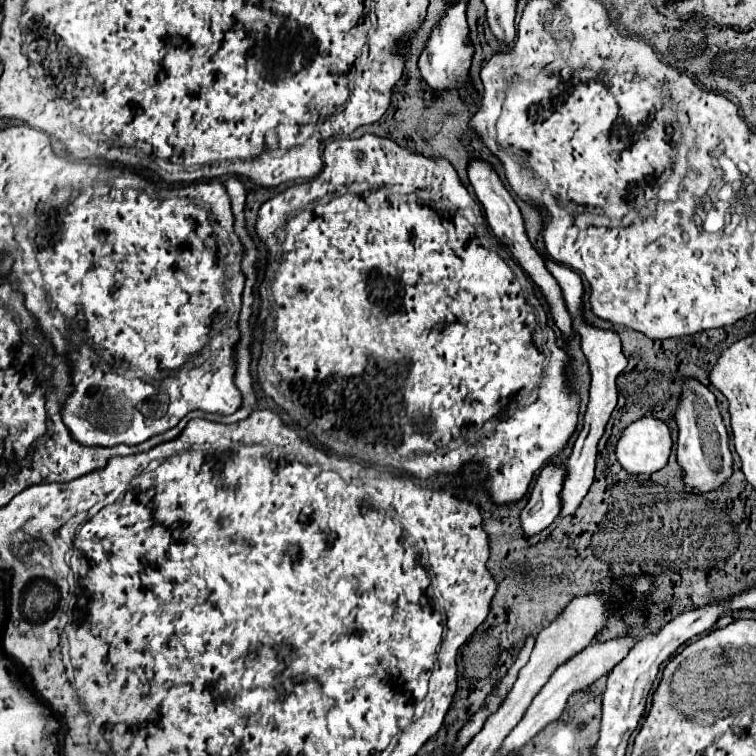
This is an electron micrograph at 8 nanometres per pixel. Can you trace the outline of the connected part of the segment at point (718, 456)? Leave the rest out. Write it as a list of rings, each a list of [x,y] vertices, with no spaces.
[[[689,378],[683,382],[683,400],[679,402],[675,420],[679,424],[677,464],[683,472],[683,484],[691,490],[713,492],[727,484],[733,474],[733,456],[729,450],[729,434],[721,420],[715,396],[701,382]]]

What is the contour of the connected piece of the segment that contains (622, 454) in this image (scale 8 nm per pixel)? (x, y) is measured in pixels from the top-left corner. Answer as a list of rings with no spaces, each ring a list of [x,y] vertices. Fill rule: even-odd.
[[[643,418],[627,426],[619,444],[617,460],[633,474],[653,474],[667,466],[673,440],[669,428],[655,418]]]

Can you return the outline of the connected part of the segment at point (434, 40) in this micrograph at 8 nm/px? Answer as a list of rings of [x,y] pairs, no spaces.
[[[457,2],[449,6],[439,22],[433,26],[429,40],[425,42],[425,48],[419,56],[419,70],[423,80],[435,88],[435,90],[447,90],[447,88],[461,88],[469,86],[469,66],[471,66],[473,48],[469,44],[469,28],[465,18],[465,2]]]

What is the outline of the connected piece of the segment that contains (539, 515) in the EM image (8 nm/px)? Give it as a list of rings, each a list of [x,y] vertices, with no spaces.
[[[547,464],[537,482],[535,488],[521,512],[521,526],[525,534],[533,536],[545,530],[561,512],[561,490],[563,482],[567,476],[567,466],[565,464]]]

